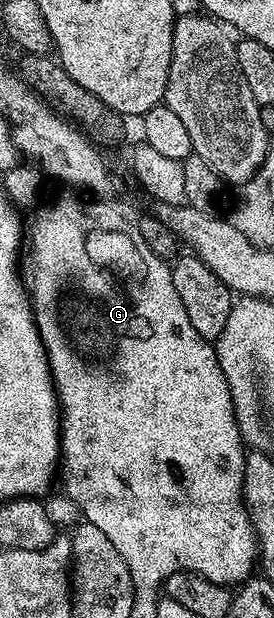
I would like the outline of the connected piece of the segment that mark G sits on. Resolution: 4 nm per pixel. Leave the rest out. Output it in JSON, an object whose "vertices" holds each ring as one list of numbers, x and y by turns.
{"vertices":[[67,192,71,194,63,194,56,200,52,206,43,206,35,214,31,226,29,222,29,238,31,234,31,251,26,251,25,257,21,262,21,274,25,279,26,289,29,291,29,301,31,304,31,312,35,316,35,326,39,330,39,339,43,341,43,346,47,349,47,362,51,366,51,378,56,384,57,393,59,395,59,404,61,407,61,478,63,474,63,490,69,497,75,501,75,506,84,515,82,516,86,522,93,524,94,527,105,532,105,537,113,544,117,552,120,553,121,559,125,562,125,567,129,570,132,578,159,578,166,583,169,576,173,576,173,572,181,572,187,570,191,574,199,574,205,580,209,580,213,584,221,584,228,588,238,587,252,577,253,571,257,566,257,539,255,530,251,527,251,515,247,512,247,504,243,501,243,473,245,472,245,442,239,433,239,426,235,423,235,409,233,408,233,400,228,395,229,384,225,380,225,372,219,371,219,361,215,355,214,345,208,339,201,337,197,332,197,328,193,328,193,324,189,324,189,316,185,312,185,307,181,304,181,296,177,296,177,288,173,288,171,283,171,268,164,259,154,254,153,249,145,244,145,240,141,238,139,232,123,214,119,214,119,210,107,200,92,200,87,196,80,196,75,192]]}

